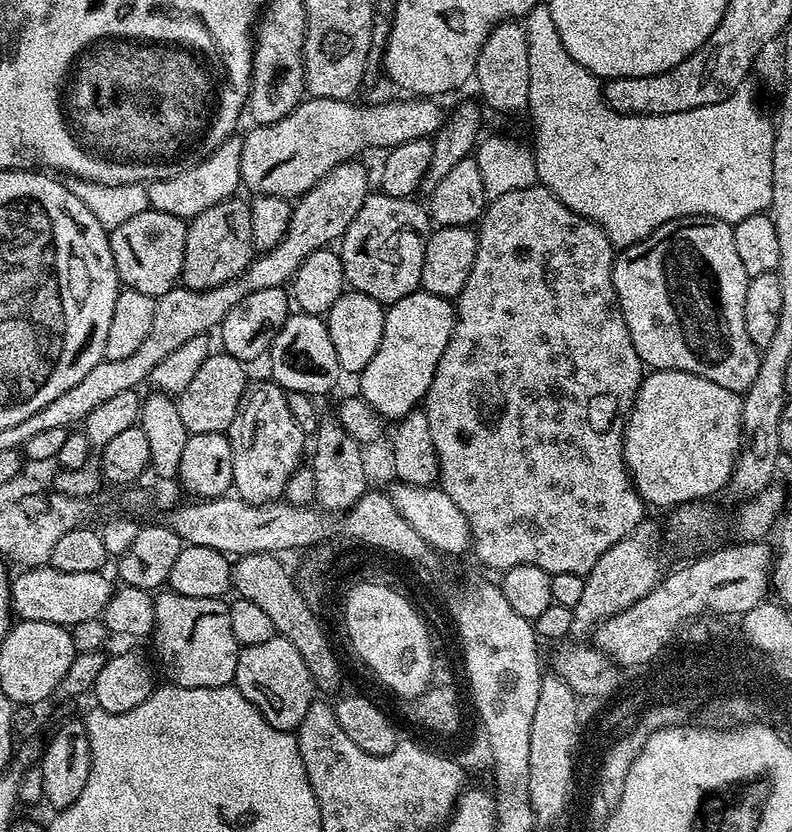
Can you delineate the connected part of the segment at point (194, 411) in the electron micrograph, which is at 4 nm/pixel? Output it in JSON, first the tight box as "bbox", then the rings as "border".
{"bbox":[176,350,250,434],"border":[[[223,350],[213,351],[206,362],[202,362],[193,380],[176,400],[178,414],[182,414],[182,426],[186,426],[189,434],[227,433],[231,429],[250,388],[248,372],[244,368],[247,368],[245,361],[234,358]]]}

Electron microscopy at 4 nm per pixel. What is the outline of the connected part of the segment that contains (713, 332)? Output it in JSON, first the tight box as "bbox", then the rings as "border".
{"bbox":[612,216,761,394],"border":[[[693,216],[681,220],[671,220],[658,230],[654,230],[645,240],[639,240],[636,244],[631,244],[629,248],[623,249],[613,259],[612,277],[614,278],[614,290],[622,310],[622,318],[626,318],[626,326],[630,330],[630,342],[634,342],[634,350],[638,350],[638,358],[649,369],[665,372],[666,370],[678,370],[679,372],[689,372],[698,374],[702,378],[710,378],[710,382],[718,382],[718,386],[726,386],[726,390],[743,394],[754,382],[754,376],[758,374],[760,366],[761,349],[756,347],[754,342],[750,342],[750,334],[746,334],[746,290],[750,277],[746,274],[746,269],[738,259],[738,250],[734,247],[733,225],[727,224],[725,220],[715,220],[712,216]]]}

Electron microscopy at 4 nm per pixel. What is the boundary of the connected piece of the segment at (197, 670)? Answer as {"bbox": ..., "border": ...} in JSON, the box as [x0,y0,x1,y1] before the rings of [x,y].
{"bbox":[154,590,241,688],"border":[[[160,590],[154,596],[154,616],[156,618],[156,656],[177,688],[226,688],[235,681],[238,670],[238,654],[241,644],[230,630],[230,610],[223,599],[186,598],[171,590]]]}

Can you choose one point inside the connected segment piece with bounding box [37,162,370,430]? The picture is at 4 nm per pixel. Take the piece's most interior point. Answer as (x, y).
(319, 219)

